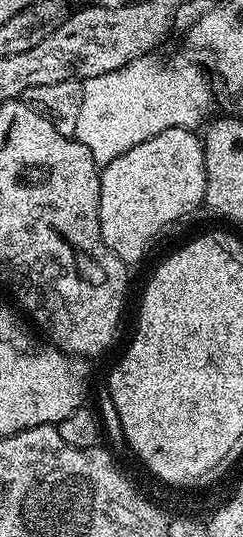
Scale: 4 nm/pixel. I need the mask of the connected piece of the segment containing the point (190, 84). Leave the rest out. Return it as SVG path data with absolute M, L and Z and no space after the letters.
M147 55L116 71L108 71L108 75L96 75L91 81L82 82L80 120L76 122L74 137L92 151L92 159L99 167L112 163L112 159L124 155L136 143L152 139L160 131L193 130L198 127L194 125L201 123L210 105L207 74L182 61L157 61L156 58Z

